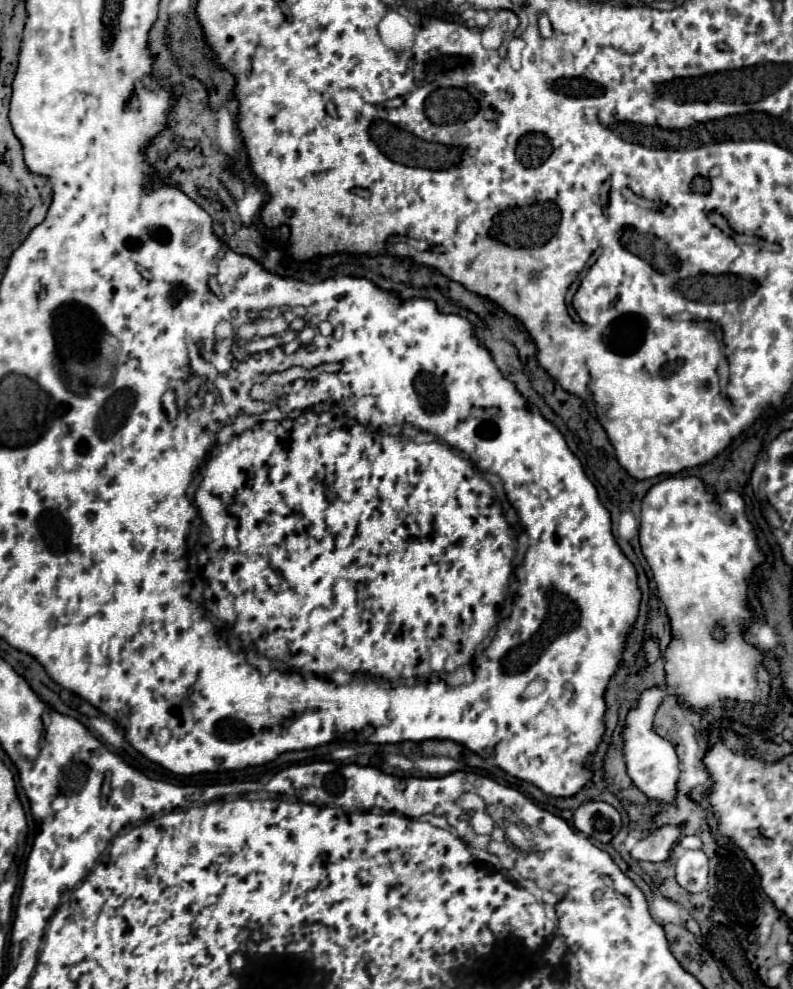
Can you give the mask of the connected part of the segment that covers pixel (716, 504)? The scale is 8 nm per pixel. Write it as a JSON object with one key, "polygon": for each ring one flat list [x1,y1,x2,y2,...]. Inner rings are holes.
{"polygon":[[670,476,654,484,642,500,640,516,640,548,654,574,658,592,668,610,672,622,672,642,664,652,666,662,666,682,664,686,646,690,640,694,636,706,626,714,622,730,622,752,628,754,626,746,632,746,636,738,648,738,648,728,652,728,652,718,666,694,678,694,682,702,694,708,706,708,718,698,734,698,738,702,766,702,770,676,762,666,762,656,758,650,744,642,742,628,750,622,750,612,746,608,746,578,752,568,762,562,762,552,756,546,756,534,744,514,744,500,736,492,714,494,702,484,700,478,678,478],[714,626,724,626,724,640,714,638]]}

